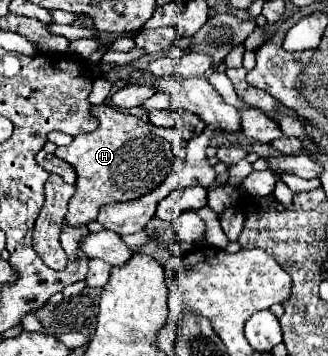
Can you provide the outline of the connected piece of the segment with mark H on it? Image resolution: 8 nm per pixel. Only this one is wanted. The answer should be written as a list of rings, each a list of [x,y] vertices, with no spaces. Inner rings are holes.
[[[93,106],[93,116],[97,118],[97,130],[89,134],[79,134],[65,148],[57,148],[55,156],[69,162],[77,170],[77,190],[71,196],[69,212],[65,216],[65,224],[87,226],[97,220],[99,208],[111,202],[127,202],[137,200],[149,192],[153,192],[171,172],[173,152],[171,144],[159,136],[155,136],[147,122],[133,114],[125,114],[111,106]],[[153,154],[153,156],[143,156]],[[163,154],[163,156],[159,156]]]

